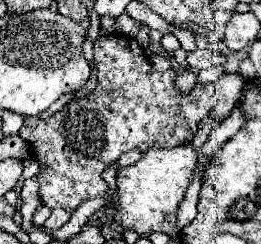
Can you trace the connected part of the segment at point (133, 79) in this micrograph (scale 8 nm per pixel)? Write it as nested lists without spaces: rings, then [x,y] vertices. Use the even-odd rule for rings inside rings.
[[[113,33],[103,35],[95,41],[95,65],[97,65],[97,87],[79,101],[71,101],[61,111],[57,111],[49,119],[41,117],[25,117],[19,135],[25,141],[31,141],[33,155],[39,163],[45,163],[49,169],[39,177],[39,199],[49,209],[65,209],[73,213],[83,201],[91,197],[107,197],[107,181],[101,177],[103,171],[113,165],[125,151],[139,149],[141,153],[149,149],[171,149],[177,145],[185,145],[191,141],[203,125],[205,117],[215,111],[215,121],[223,121],[231,115],[231,111],[239,105],[245,89],[245,79],[237,73],[221,75],[221,81],[215,83],[195,83],[195,87],[187,93],[175,87],[177,73],[175,69],[169,71],[155,71],[149,63],[149,57],[139,47],[139,43],[127,35]]]

